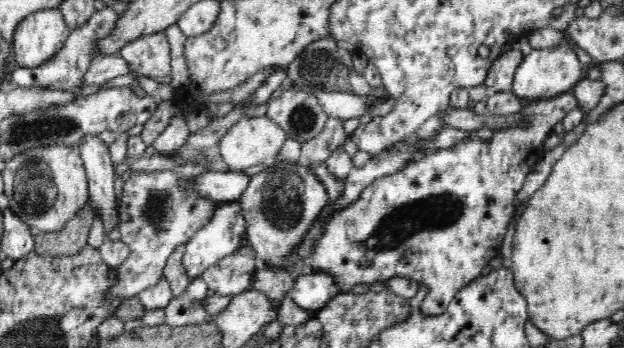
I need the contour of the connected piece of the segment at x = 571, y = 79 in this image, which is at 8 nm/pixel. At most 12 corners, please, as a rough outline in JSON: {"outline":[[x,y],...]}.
{"outline":[[563,39],[533,49],[511,90],[523,102],[570,92],[582,63]]}

